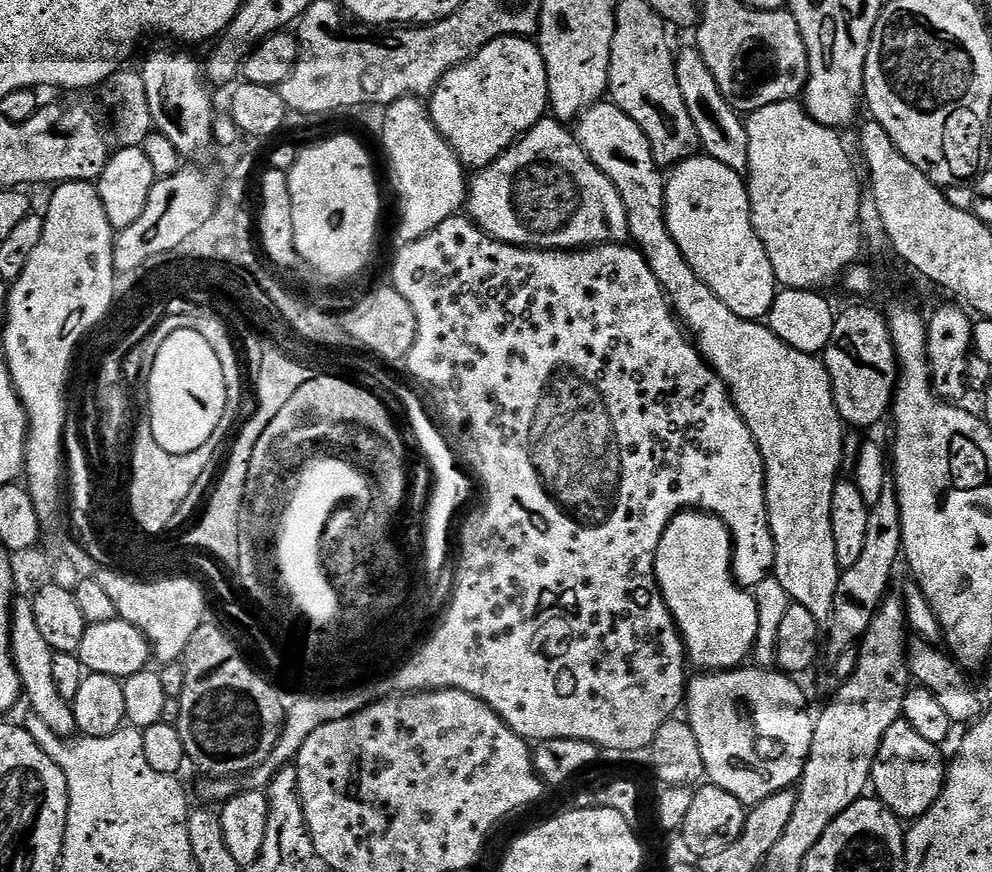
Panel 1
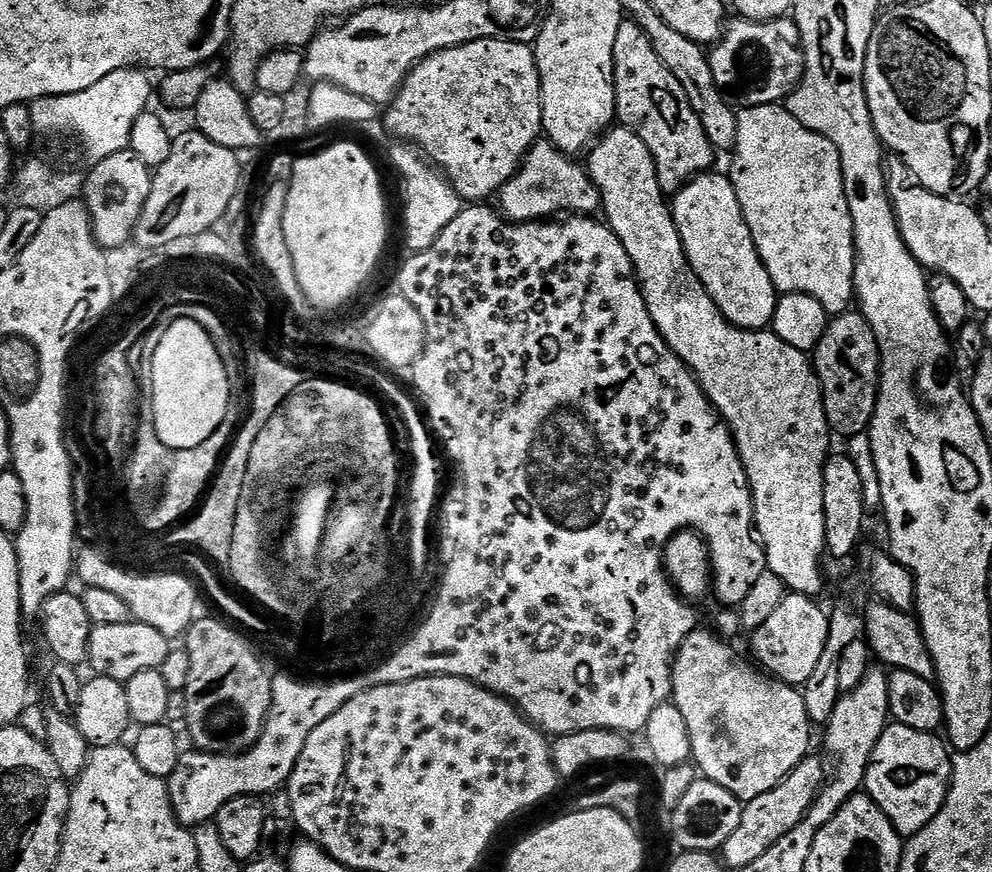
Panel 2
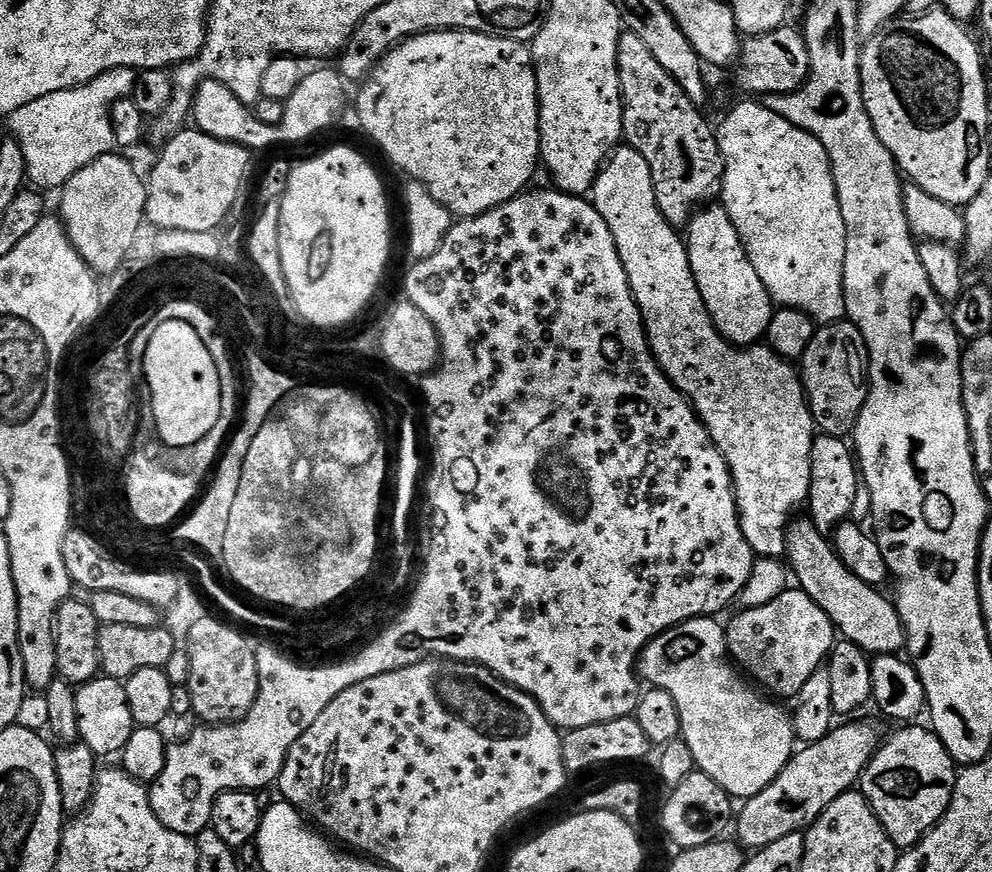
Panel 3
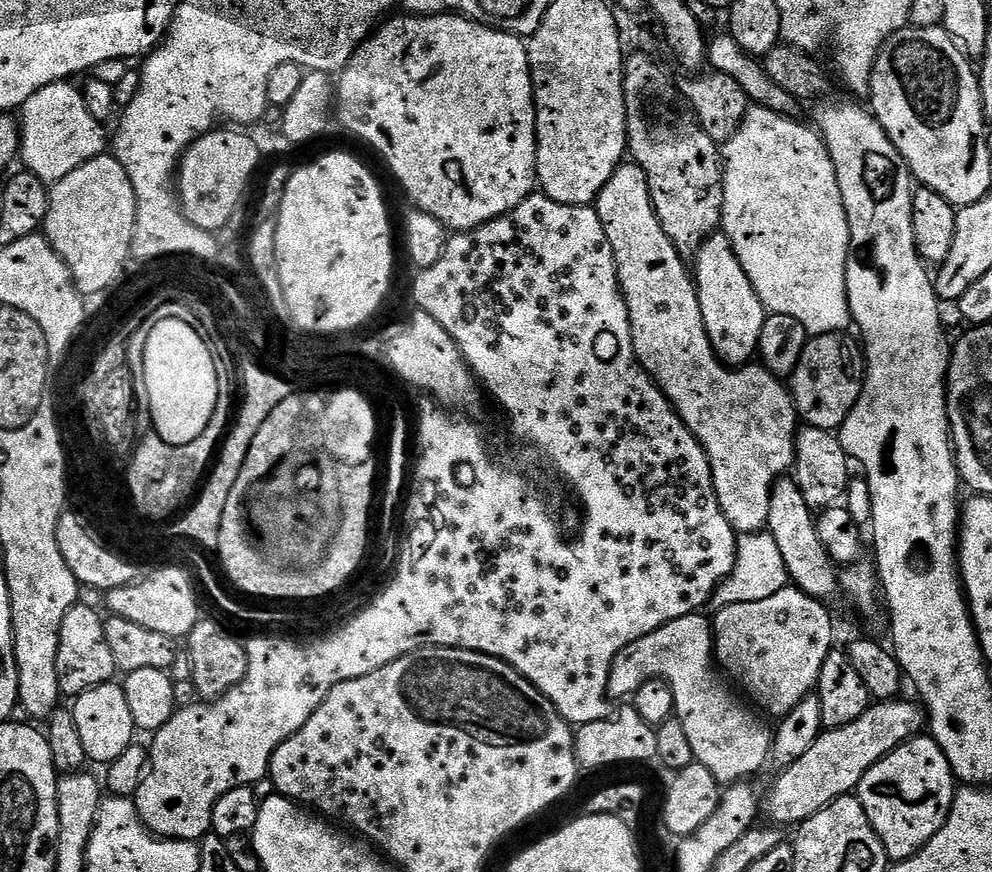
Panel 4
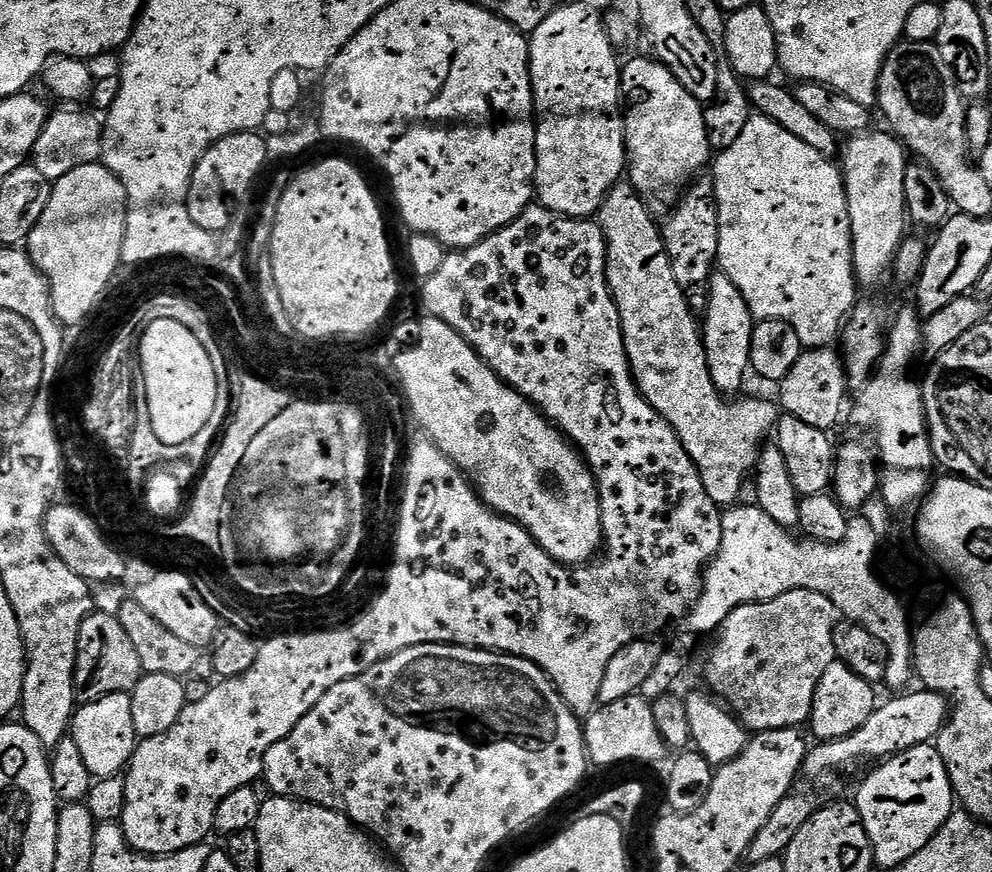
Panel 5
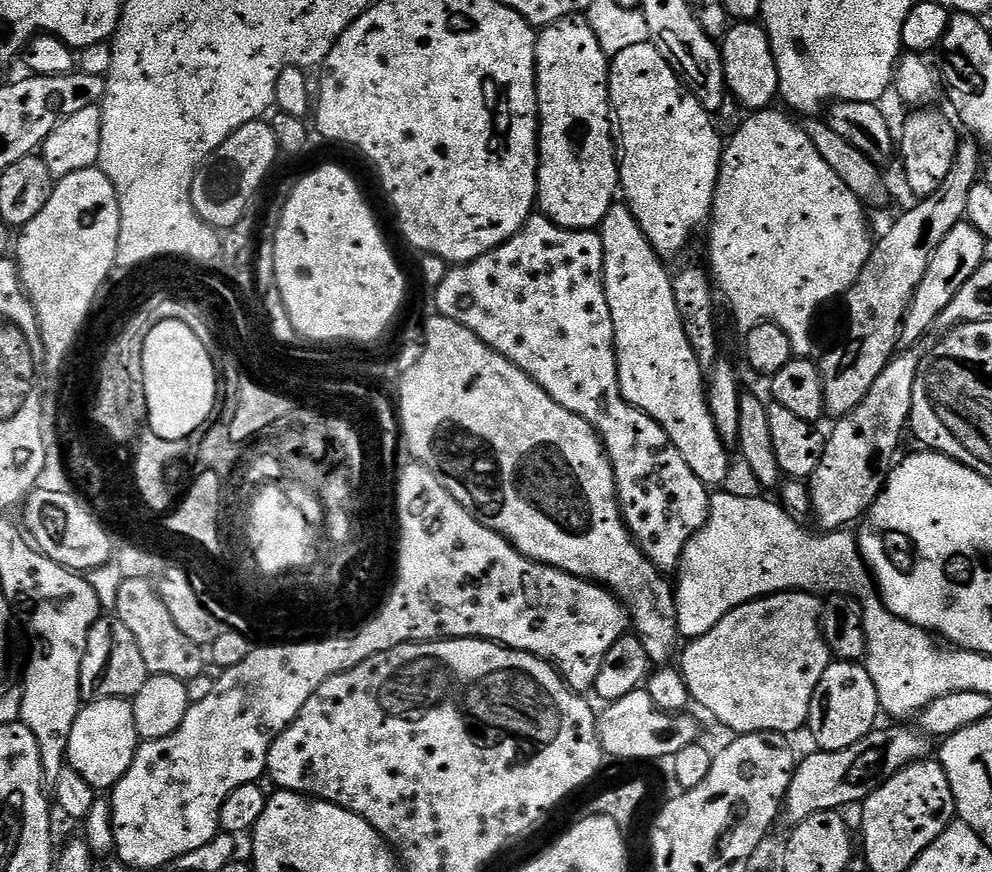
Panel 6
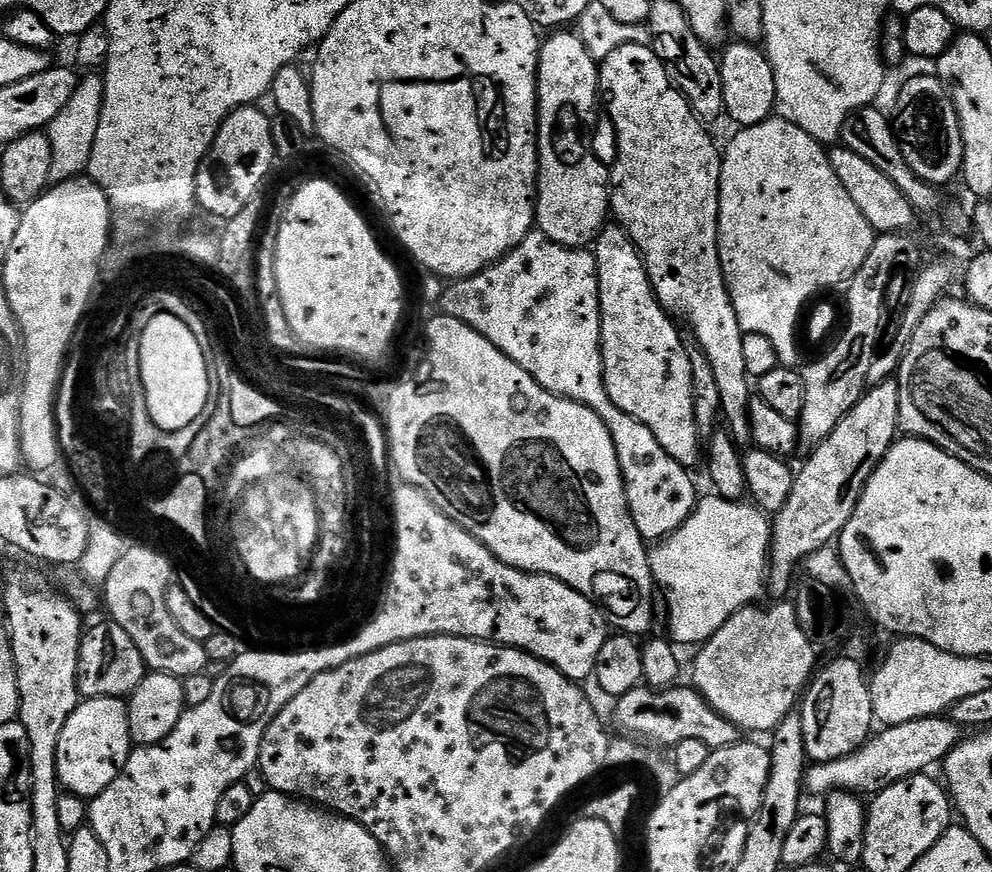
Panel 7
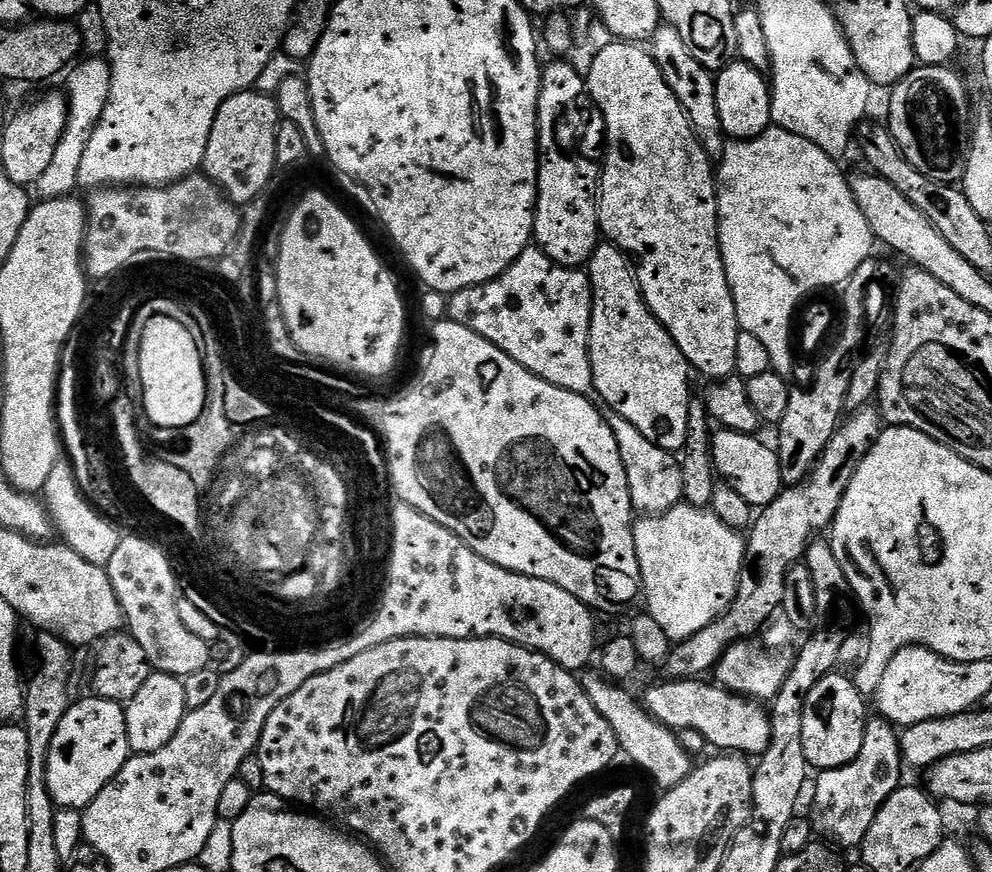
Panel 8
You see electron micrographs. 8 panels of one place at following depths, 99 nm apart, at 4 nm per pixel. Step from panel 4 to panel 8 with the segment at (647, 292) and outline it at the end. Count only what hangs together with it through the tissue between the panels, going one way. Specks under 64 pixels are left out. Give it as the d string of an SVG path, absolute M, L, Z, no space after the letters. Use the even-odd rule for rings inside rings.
M601 242L589 258L586 271L592 287L588 353L595 395L618 410L654 446L673 454L683 453L688 407L694 399L688 385L688 359L646 306L628 253L616 244Z

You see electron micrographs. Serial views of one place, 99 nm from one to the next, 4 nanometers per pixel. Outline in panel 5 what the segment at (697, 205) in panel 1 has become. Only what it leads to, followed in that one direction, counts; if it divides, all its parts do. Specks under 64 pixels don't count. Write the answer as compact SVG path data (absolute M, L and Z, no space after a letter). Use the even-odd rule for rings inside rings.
M722 271L712 273L710 282L710 294L708 295L708 309L702 314L702 339L704 341L704 353L706 354L706 366L710 366L710 378L714 386L720 392L731 394L736 392L744 384L744 379L750 376L751 369L751 334L754 321L750 314L750 306L746 306L746 298L742 298L742 290L726 278Z

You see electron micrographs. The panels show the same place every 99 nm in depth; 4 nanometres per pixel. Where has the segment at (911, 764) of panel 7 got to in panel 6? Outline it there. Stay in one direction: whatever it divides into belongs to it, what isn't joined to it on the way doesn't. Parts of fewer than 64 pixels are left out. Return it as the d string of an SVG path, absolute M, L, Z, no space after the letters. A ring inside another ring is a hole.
M880 726L854 742L854 746L846 746L846 750L812 750L805 760L801 759L797 763L792 774L788 792L782 801L782 820L788 826L795 826L819 812L844 810L847 804L863 805L865 798L878 785L885 784L906 766L929 755L929 741L915 727L912 728Z

